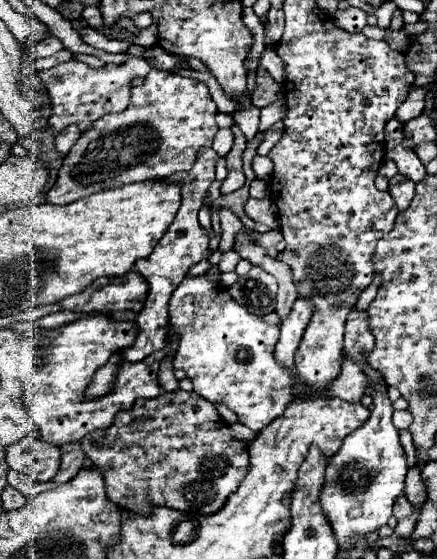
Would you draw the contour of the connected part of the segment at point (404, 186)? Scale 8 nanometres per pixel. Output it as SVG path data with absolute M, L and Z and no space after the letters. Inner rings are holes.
M409 178L397 182L395 186L389 188L389 194L393 196L399 210L405 210L409 206L409 202L413 200L413 190L415 190L415 182L411 182Z

